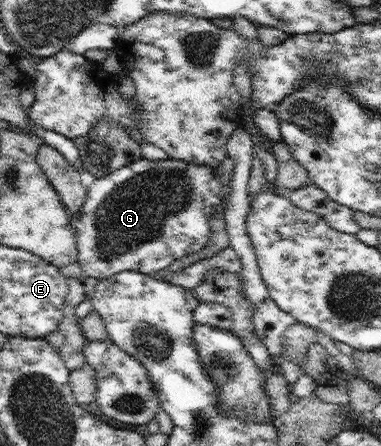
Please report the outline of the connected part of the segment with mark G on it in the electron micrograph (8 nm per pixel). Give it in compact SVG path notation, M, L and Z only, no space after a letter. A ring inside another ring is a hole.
M142 157L130 165L119 167L115 171L111 171L107 176L96 178L90 185L87 192L87 198L85 199L84 206L77 215L70 218L71 224L76 230L76 245L78 248L78 262L82 266L81 272L86 276L95 278L97 280L103 280L109 278L118 272L124 270L137 270L146 275L154 275L157 271L167 268L172 262L175 262L178 258L183 258L188 254L199 253L205 250L209 239L211 238L211 229L209 221L212 217L213 211L225 212L230 201L230 192L232 186L230 184L223 184L216 174L215 170L211 170L209 166L202 164L199 166L193 162L187 162L186 160L175 159L167 157L165 160L147 160Z

